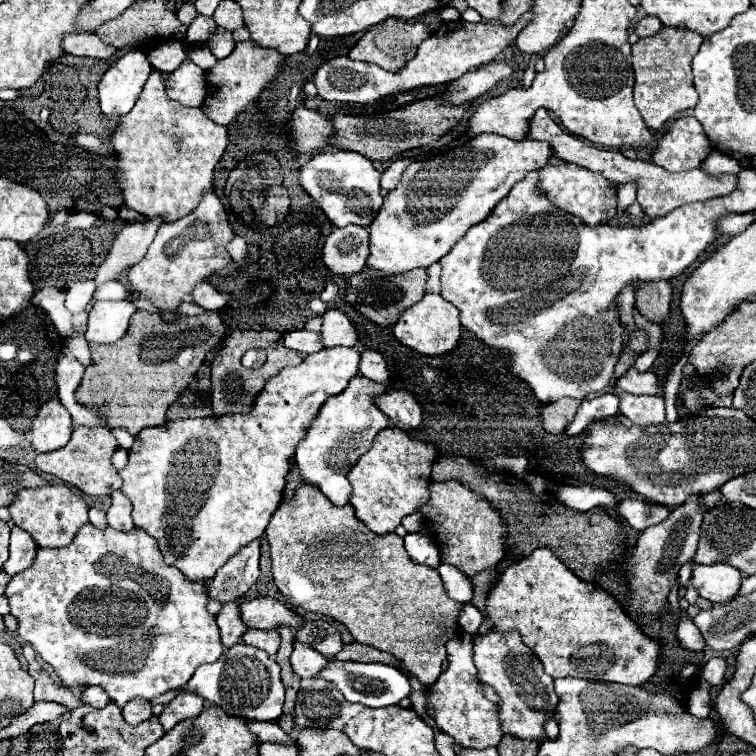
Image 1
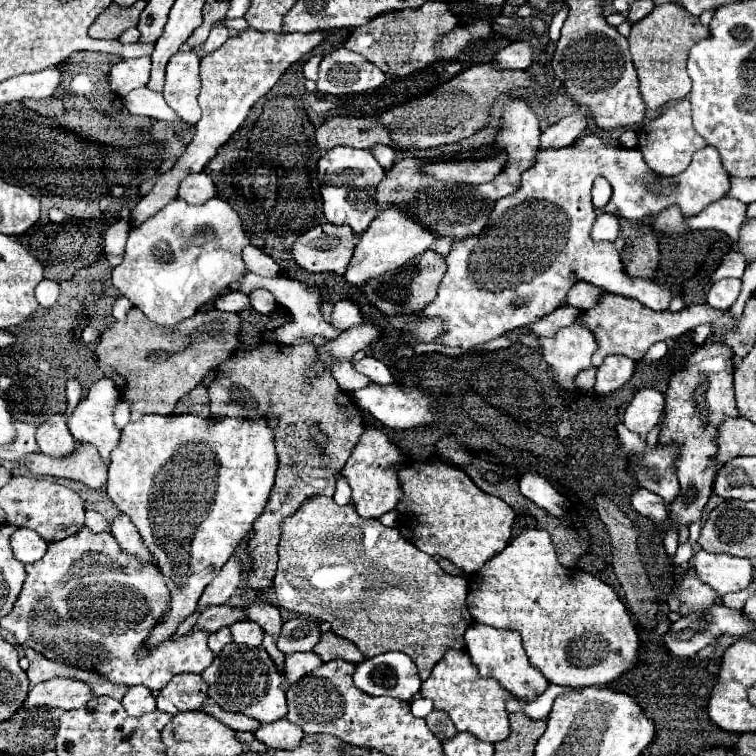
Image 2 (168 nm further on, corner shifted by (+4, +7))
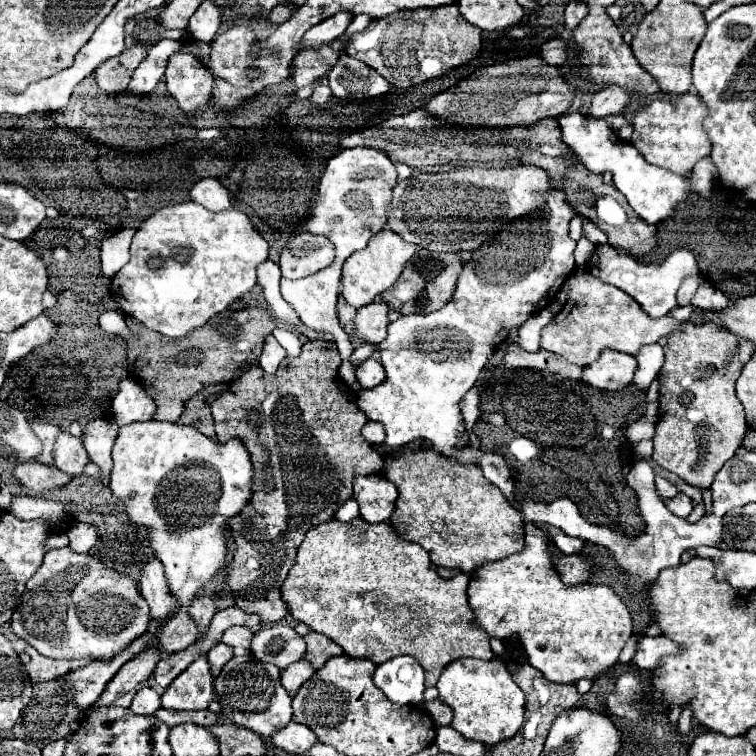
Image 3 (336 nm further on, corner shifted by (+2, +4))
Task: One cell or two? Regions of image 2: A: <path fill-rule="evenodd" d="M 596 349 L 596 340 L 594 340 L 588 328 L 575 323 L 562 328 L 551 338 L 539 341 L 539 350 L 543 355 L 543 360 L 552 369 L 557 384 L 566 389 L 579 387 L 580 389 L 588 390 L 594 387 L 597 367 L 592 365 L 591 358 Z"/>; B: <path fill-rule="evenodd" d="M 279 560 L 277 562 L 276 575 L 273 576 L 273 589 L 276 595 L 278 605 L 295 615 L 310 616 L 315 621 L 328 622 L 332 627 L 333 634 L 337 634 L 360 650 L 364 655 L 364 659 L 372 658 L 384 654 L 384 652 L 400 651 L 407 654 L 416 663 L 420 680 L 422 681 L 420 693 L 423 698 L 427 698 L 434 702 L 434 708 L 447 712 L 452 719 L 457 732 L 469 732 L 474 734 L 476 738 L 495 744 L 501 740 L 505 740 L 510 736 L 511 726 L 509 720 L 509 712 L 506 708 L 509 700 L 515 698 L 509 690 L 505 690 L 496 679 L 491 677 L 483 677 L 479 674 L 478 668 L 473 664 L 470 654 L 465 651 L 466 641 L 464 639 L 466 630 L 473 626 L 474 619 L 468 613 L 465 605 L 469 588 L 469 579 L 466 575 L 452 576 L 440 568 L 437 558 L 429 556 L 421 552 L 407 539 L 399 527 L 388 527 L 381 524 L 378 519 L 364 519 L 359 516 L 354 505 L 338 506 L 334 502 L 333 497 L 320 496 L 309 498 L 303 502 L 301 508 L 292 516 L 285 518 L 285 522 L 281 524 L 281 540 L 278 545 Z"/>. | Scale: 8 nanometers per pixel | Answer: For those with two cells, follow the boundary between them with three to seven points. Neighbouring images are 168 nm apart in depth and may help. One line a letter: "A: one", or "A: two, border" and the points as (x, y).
A: two, border (593, 365), (582, 369), (578, 373), (578, 386)
B: two, border (464, 650), (451, 648), (433, 666), (429, 675), (422, 681)

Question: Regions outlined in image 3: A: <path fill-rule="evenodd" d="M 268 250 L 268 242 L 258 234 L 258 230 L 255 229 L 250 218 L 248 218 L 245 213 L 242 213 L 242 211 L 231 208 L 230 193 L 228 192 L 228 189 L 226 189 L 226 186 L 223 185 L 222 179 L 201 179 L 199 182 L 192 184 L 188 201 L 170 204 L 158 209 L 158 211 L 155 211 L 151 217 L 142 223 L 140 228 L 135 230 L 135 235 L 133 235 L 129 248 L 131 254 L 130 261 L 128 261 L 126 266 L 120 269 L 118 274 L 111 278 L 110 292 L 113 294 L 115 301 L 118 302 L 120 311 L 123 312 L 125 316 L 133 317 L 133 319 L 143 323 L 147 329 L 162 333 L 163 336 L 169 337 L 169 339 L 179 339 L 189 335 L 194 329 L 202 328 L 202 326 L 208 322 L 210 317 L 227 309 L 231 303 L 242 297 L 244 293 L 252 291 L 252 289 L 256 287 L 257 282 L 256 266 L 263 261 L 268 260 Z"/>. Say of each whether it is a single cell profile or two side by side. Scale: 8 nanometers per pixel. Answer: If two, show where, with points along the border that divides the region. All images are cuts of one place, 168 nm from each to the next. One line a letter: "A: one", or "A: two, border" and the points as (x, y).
A: two, border (189, 200), (194, 200), (210, 210), (231, 208)

